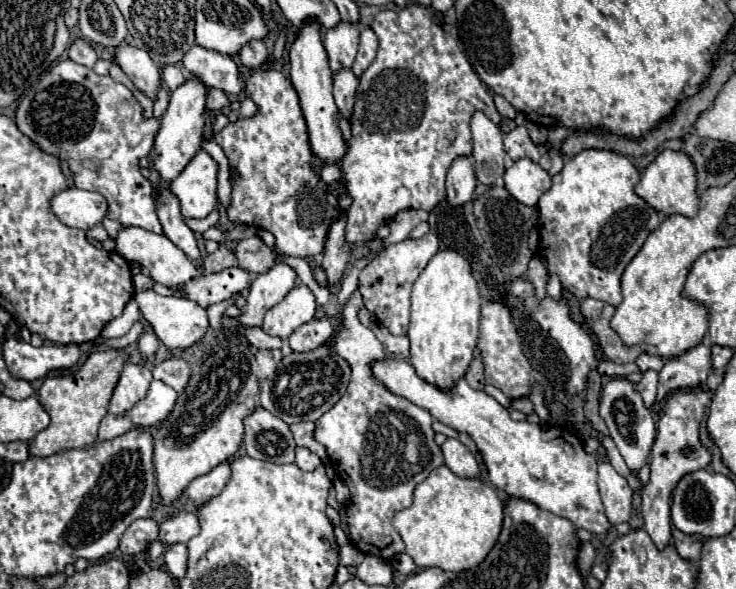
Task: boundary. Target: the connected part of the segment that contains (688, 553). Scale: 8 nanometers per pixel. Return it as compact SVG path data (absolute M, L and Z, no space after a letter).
M673 530L671 544L673 544L673 548L677 550L677 554L683 560L687 560L687 562L697 566L699 554L701 554L701 542L697 542L697 538L685 538L685 534L681 534L679 530Z

